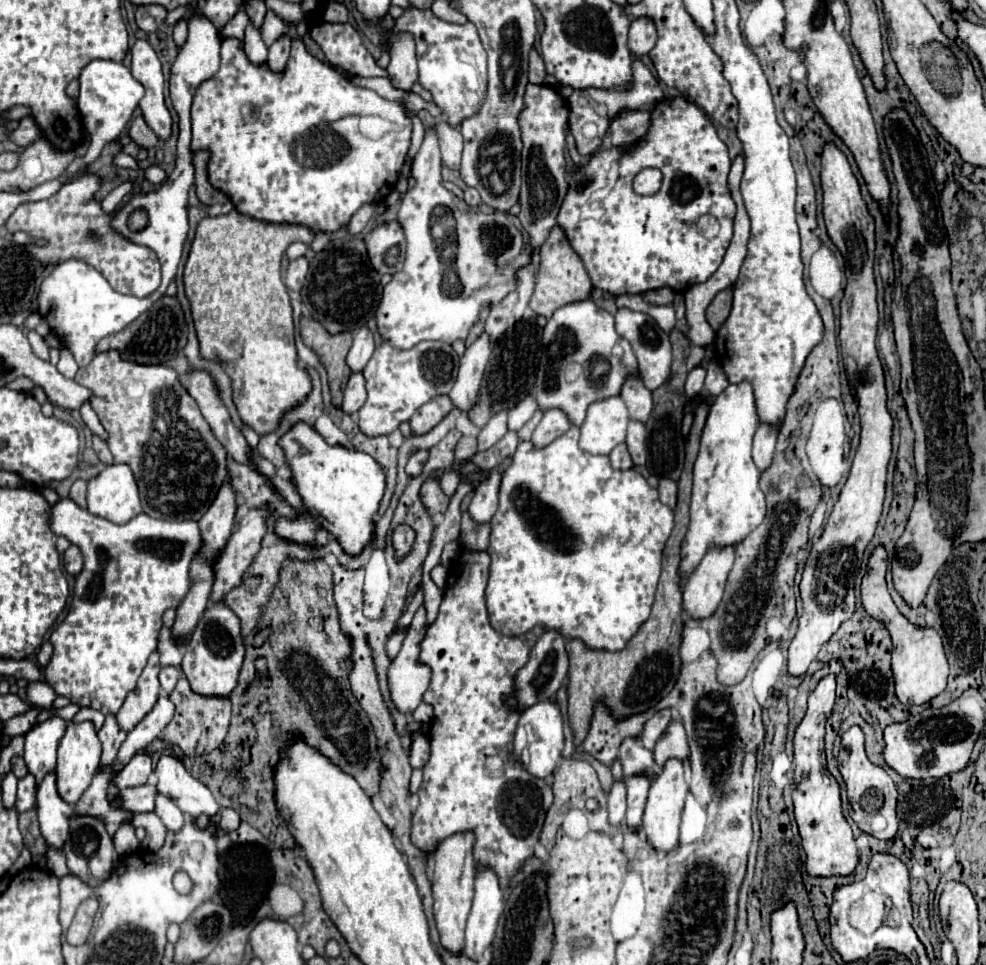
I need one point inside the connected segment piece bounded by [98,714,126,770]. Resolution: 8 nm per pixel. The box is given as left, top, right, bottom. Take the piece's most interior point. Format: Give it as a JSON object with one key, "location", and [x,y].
{"location":[111,735]}

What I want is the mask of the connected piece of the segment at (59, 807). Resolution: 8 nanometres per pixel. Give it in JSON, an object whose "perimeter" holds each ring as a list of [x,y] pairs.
{"perimeter":[[[48,774],[36,794],[36,810],[40,820],[40,832],[50,848],[60,850],[70,830],[70,816],[74,814],[72,806],[64,802],[56,790],[56,776]]]}

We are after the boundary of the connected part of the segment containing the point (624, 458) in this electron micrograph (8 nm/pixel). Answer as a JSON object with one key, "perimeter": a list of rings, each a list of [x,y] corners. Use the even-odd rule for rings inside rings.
{"perimeter":[[[618,444],[612,452],[610,452],[610,464],[614,470],[630,470],[632,468],[632,460],[628,454],[626,444]]]}

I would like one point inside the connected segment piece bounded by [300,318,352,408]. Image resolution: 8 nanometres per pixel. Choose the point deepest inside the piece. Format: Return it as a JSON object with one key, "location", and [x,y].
{"location":[332,350]}

